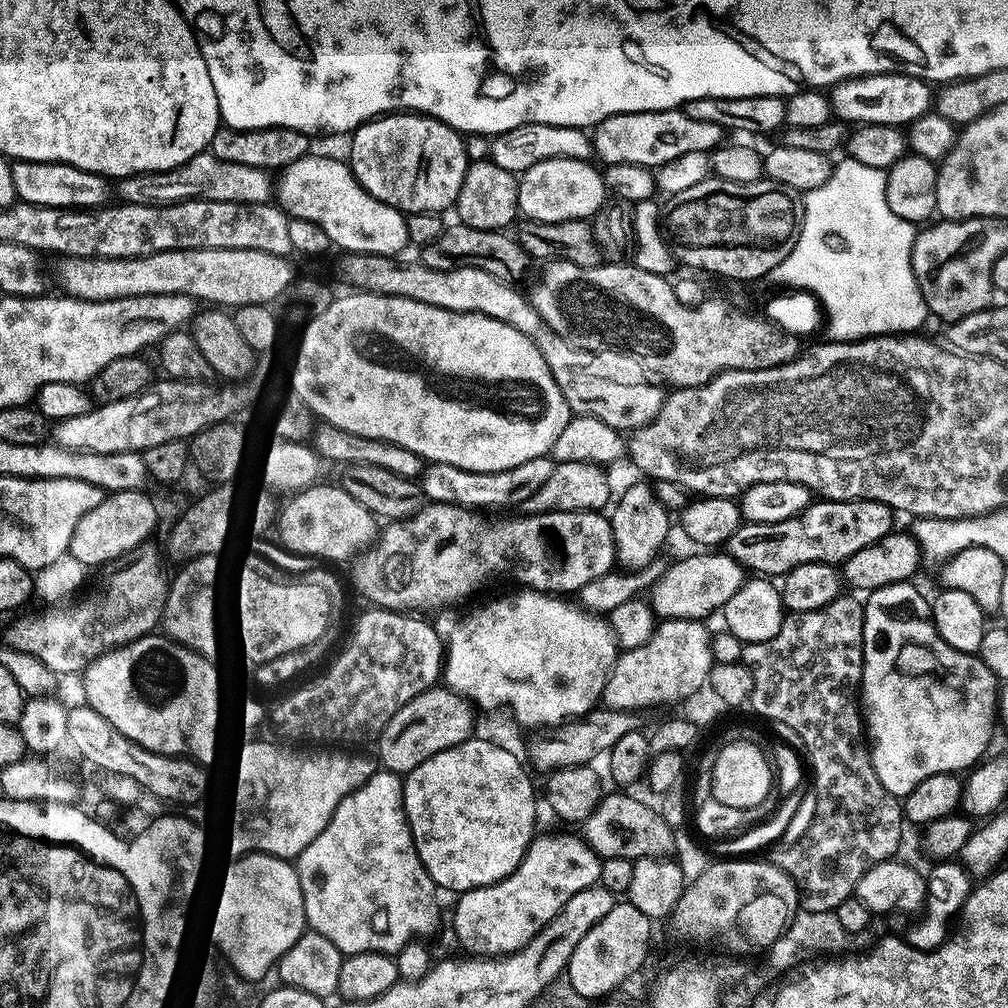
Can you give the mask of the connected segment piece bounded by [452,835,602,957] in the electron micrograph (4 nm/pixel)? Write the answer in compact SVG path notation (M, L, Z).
M537 835L528 845L524 861L505 880L459 893L452 924L465 953L509 956L526 947L578 890L591 888L599 881L601 863L601 857L579 835Z

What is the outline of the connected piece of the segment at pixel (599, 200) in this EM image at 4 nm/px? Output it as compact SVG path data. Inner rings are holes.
M550 158L546 162L538 162L538 166L530 166L530 170L526 170L519 177L518 183L518 212L524 220L537 220L538 222L570 222L571 220L588 220L596 215L606 203L606 197L609 195L608 187L604 184L604 173L598 167L595 168L595 163L587 160L575 160L574 158Z

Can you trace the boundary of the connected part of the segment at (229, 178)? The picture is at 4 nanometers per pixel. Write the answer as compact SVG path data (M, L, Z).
M211 151L200 152L182 166L169 172L143 172L137 176L125 176L115 185L116 192L125 204L176 204L180 200L213 200L214 202L238 202L239 204L267 204L274 196L274 180L265 169L238 166L234 162L222 162Z

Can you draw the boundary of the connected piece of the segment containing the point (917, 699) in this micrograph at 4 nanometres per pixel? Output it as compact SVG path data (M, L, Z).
M905 582L875 588L873 592L867 593L866 599L863 601L864 665L862 666L862 678L858 689L858 703L862 709L862 723L866 733L868 756L872 760L874 774L878 774L878 782L882 782L882 786L886 786L888 793L897 798L908 796L910 790L914 790L914 786L918 786L918 782L926 782L926 778L930 778L934 774L946 774L947 772L960 774L980 763L982 757L989 751L989 749L987 750L988 743L992 740L992 724L994 728L996 697L998 695L996 675L980 661L979 655L954 650L954 646L942 642L942 638L929 619L929 601L926 596L924 600L923 594L914 585L915 583Z

